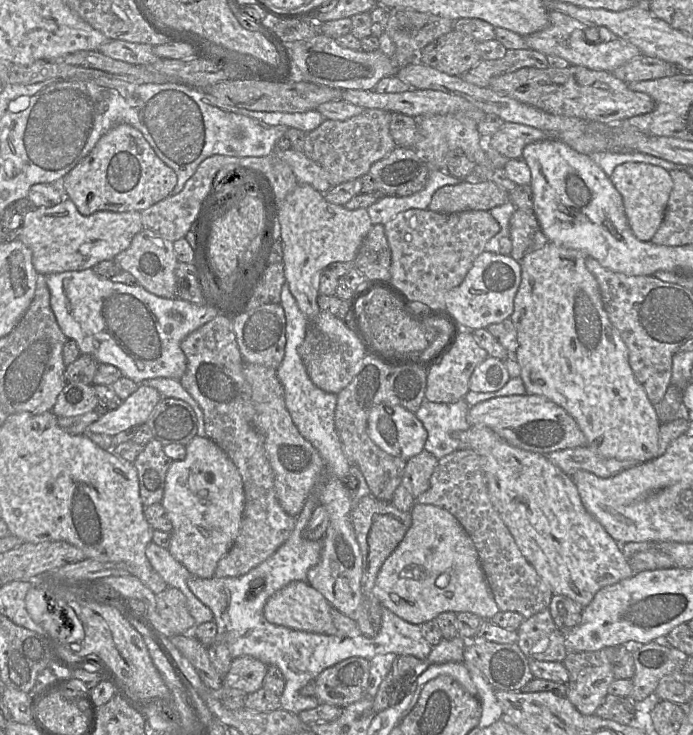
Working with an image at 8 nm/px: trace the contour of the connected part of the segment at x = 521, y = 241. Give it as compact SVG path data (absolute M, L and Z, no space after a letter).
M515 209L509 221L509 239L512 243L510 256L516 261L542 248L548 241L532 209Z

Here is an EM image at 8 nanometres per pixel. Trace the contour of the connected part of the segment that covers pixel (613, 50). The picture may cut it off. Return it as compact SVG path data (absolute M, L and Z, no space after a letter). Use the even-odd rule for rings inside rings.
M549 11L547 25L524 38L529 49L539 51L545 55L559 56L567 60L570 65L579 65L591 70L612 72L622 64L642 55L635 45L616 35L608 42L588 43L584 38L584 31L590 26L597 25L591 22L581 22L558 11Z

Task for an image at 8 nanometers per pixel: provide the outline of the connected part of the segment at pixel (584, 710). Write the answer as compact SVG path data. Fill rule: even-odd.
M606 650L568 652L562 663L569 673L567 698L581 714L595 714L615 680Z

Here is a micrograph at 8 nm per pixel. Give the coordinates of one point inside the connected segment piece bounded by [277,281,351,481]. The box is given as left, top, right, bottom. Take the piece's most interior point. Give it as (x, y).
(312, 410)

